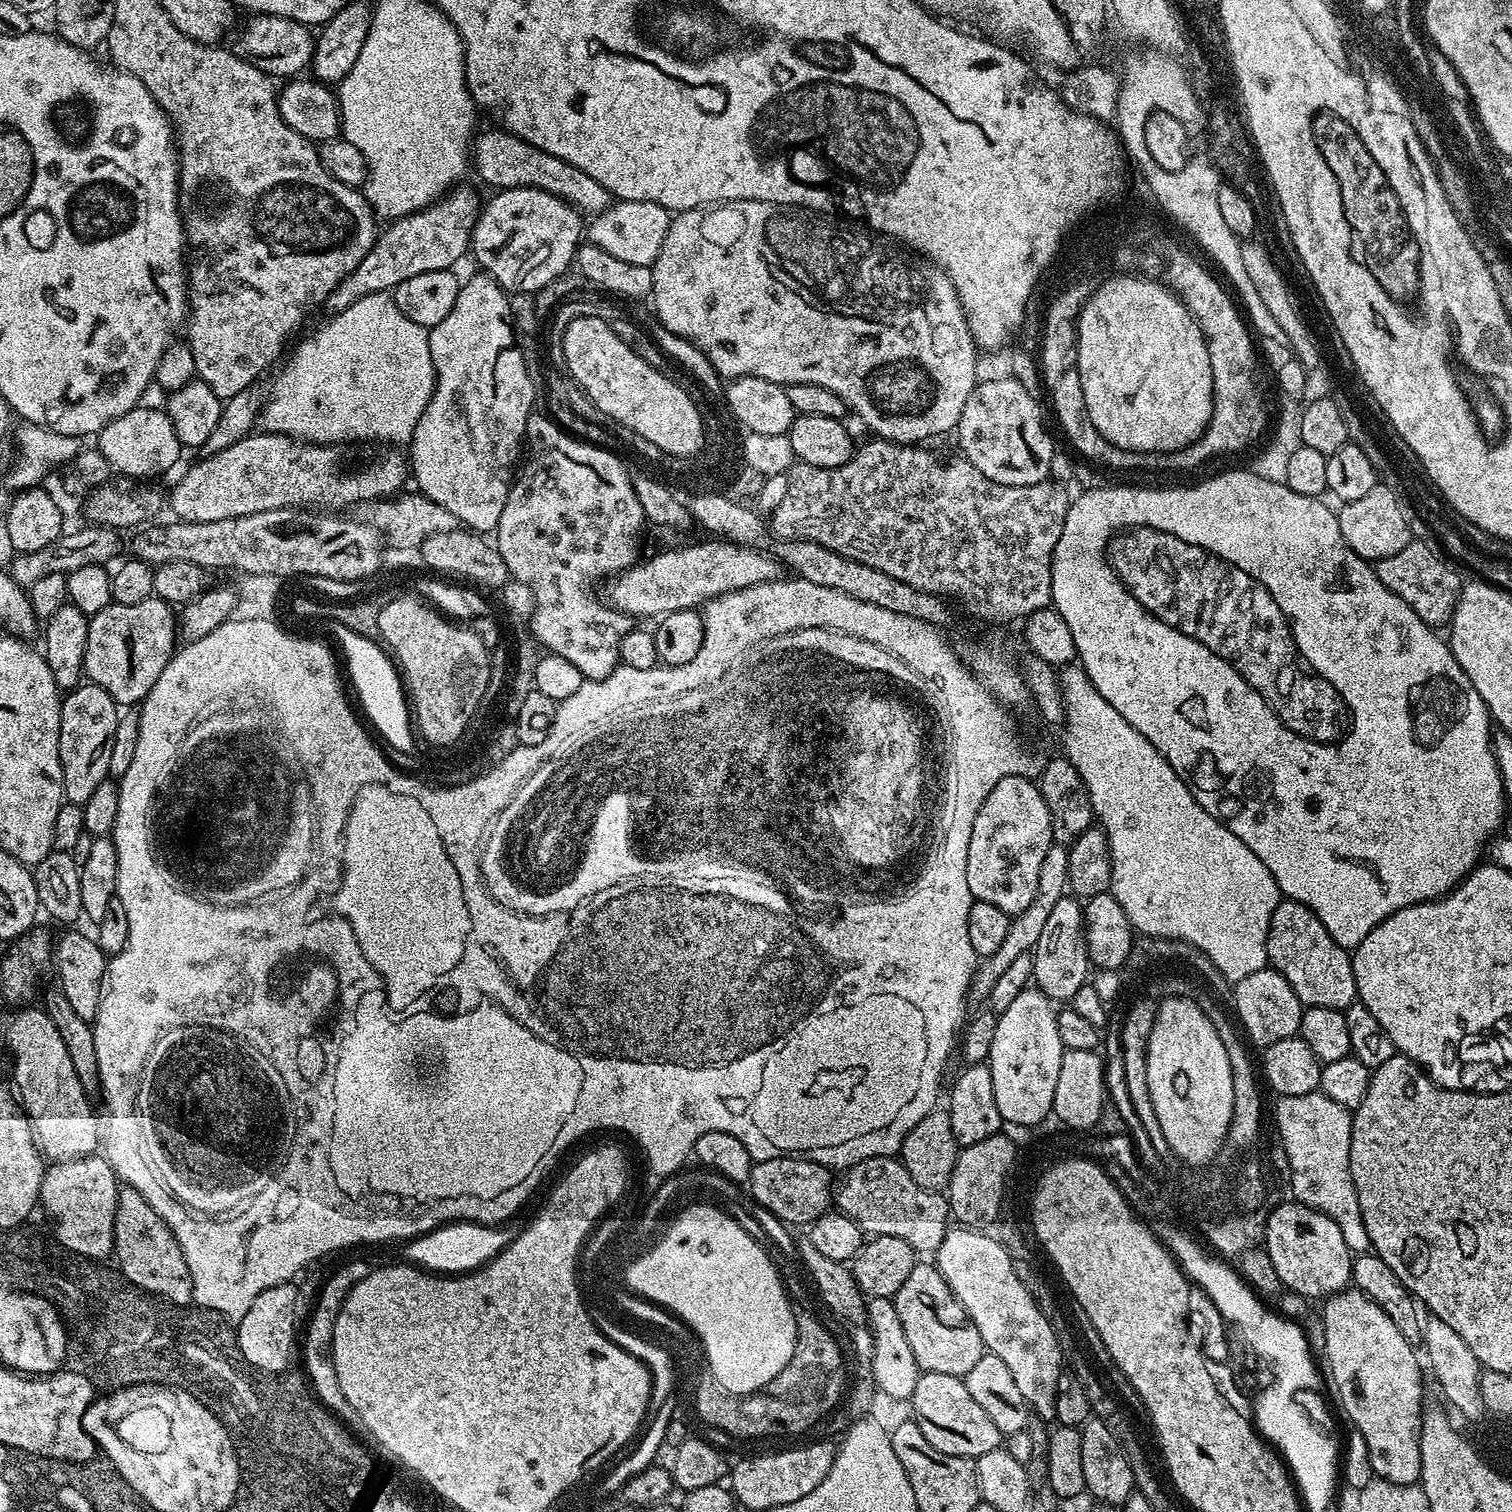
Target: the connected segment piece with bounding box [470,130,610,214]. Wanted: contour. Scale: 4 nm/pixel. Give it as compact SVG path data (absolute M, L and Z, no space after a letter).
M507 130L500 132L484 132L477 135L470 144L470 160L476 164L476 172L488 184L493 184L493 189L506 188L541 188L584 214L603 212L610 203L609 192L590 174L570 166L562 158L554 158L554 154L546 154L546 150L538 150L530 142L520 136L515 136Z

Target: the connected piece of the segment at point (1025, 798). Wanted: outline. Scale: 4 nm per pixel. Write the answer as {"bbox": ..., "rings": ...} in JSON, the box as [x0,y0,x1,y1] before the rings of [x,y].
{"bbox":[966,776,1053,914],"rings":[[[1027,776],[1002,778],[986,794],[974,818],[974,830],[970,830],[966,878],[973,901],[990,902],[998,910],[1019,914],[1036,896],[1042,858],[1053,843],[1051,814],[1039,787]]]}

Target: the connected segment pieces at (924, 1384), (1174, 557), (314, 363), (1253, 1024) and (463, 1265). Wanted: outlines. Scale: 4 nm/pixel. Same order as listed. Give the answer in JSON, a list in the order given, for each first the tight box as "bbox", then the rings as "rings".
[{"bbox":[910,1372,1002,1460],"rings":[[[937,1372],[921,1373],[910,1401],[914,1422],[934,1449],[951,1456],[975,1460],[990,1450],[1001,1447],[1002,1434],[990,1421],[982,1406],[974,1401],[961,1377]]]},{"bbox":[1052,472,1506,950],"rings":[[[1224,472],[1221,476],[1216,476],[1213,480],[1204,480],[1201,484],[1196,484],[1193,488],[1092,488],[1089,492],[1084,492],[1080,497],[1073,499],[1068,506],[1066,522],[1062,526],[1062,538],[1058,538],[1058,546],[1054,550],[1052,559],[1052,607],[1062,618],[1066,618],[1066,626],[1070,626],[1070,634],[1074,638],[1076,647],[1076,660],[1081,668],[1086,670],[1094,690],[1138,730],[1138,734],[1146,737],[1152,745],[1170,762],[1174,774],[1182,778],[1182,782],[1190,790],[1190,794],[1196,796],[1196,801],[1211,816],[1216,816],[1224,821],[1224,825],[1262,862],[1266,862],[1266,870],[1274,874],[1274,882],[1280,887],[1281,893],[1289,900],[1297,900],[1308,907],[1309,910],[1320,919],[1322,926],[1338,942],[1338,946],[1354,950],[1370,934],[1374,926],[1381,924],[1388,916],[1393,916],[1398,910],[1409,908],[1412,904],[1420,904],[1424,900],[1434,900],[1444,893],[1452,891],[1473,868],[1481,863],[1480,851],[1484,848],[1488,836],[1492,836],[1500,828],[1500,819],[1504,816],[1506,801],[1504,798],[1504,787],[1500,771],[1496,765],[1496,754],[1492,750],[1492,737],[1494,735],[1494,721],[1488,715],[1488,707],[1482,702],[1478,690],[1466,678],[1462,666],[1454,658],[1451,647],[1447,643],[1440,641],[1441,633],[1435,628],[1431,628],[1398,594],[1386,590],[1382,582],[1376,576],[1376,569],[1369,561],[1354,554],[1350,546],[1342,538],[1342,530],[1336,521],[1336,512],[1328,509],[1323,499],[1315,496],[1303,496],[1294,494],[1287,484],[1279,479],[1267,480],[1264,476],[1255,476],[1252,472]]]},{"bbox":[258,292,436,446],"rings":[[[375,292],[366,298],[358,298],[354,306],[346,306],[346,310],[335,313],[331,317],[333,320],[329,324],[324,324],[309,340],[304,340],[296,348],[296,353],[292,356],[292,361],[288,364],[288,369],[276,380],[276,385],[272,388],[272,397],[268,400],[268,405],[264,408],[264,413],[260,412],[258,420],[264,423],[263,431],[268,434],[279,434],[295,438],[305,444],[319,446],[344,446],[349,442],[368,442],[364,440],[381,440],[384,446],[407,445],[412,438],[412,431],[416,428],[418,418],[422,410],[432,397],[432,390],[436,387],[436,371],[430,358],[430,342],[428,341],[429,329],[418,326],[418,322],[410,322],[402,310],[393,302],[391,295],[386,292]]]},{"bbox":[1234,966,1302,1046],"rings":[[[1265,966],[1254,974],[1246,974],[1246,978],[1235,981],[1234,988],[1236,988],[1237,1016],[1235,1019],[1248,1040],[1250,1038],[1254,1043],[1260,1044],[1259,1046],[1267,1046],[1299,1033],[1302,1011],[1300,999],[1298,994],[1294,994],[1290,982],[1286,982],[1286,978],[1282,978],[1282,974],[1275,968]]]},{"bbox":[403,1221,518,1274],"rings":[[[475,1221],[450,1222],[409,1239],[403,1245],[406,1256],[404,1258],[434,1274],[463,1274],[475,1271],[499,1255],[501,1249],[518,1235],[517,1228],[506,1225],[484,1225]]]}]

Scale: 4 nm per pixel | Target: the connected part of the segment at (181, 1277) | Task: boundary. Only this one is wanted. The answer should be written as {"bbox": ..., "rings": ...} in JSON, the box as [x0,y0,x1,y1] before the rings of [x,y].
{"bbox":[113,1186,192,1300],"rings":[[[124,1186],[117,1191],[113,1253],[118,1258],[121,1275],[141,1291],[164,1292],[173,1300],[188,1300],[192,1278],[186,1258],[163,1217],[154,1212],[135,1187]]]}

